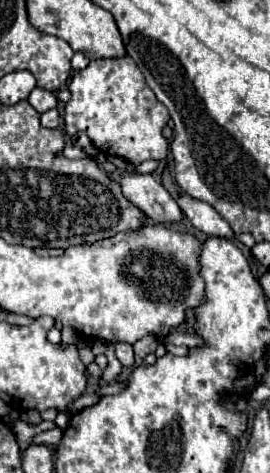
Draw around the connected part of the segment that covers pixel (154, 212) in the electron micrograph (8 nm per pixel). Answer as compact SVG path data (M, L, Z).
M126 174L120 180L124 196L136 204L152 222L178 224L184 216L170 192L150 174Z

